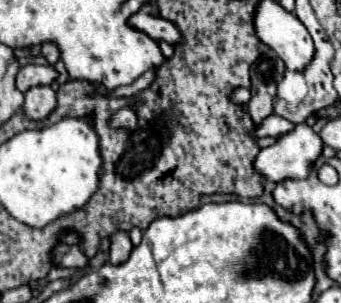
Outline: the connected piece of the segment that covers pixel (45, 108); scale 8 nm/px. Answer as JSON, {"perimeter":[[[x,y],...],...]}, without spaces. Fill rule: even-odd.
{"perimeter":[[[34,86],[24,98],[24,112],[30,120],[44,120],[56,108],[56,92],[50,86]]]}

